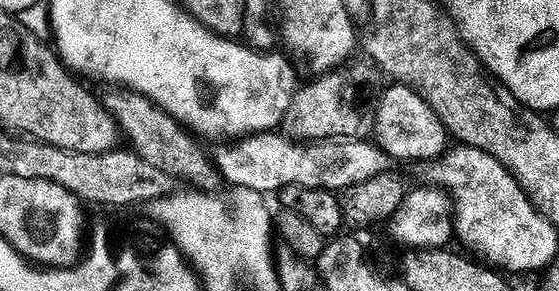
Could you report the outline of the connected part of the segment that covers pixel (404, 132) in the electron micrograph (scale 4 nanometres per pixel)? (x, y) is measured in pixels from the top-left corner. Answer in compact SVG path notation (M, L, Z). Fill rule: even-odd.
M395 83L384 93L374 136L388 158L399 161L431 161L442 158L449 148L449 130L427 98L410 84Z

